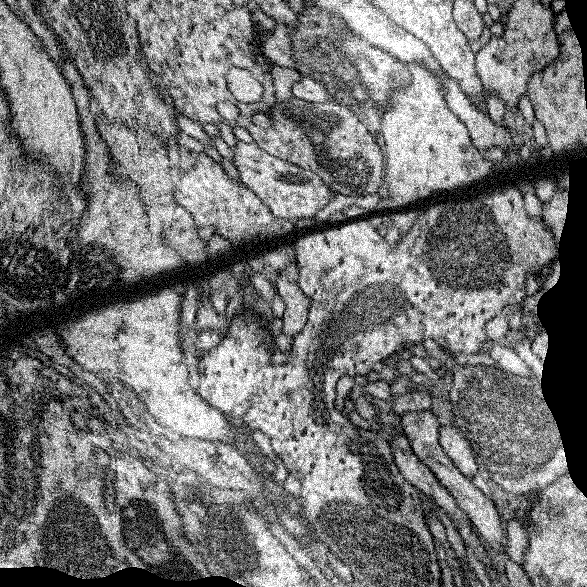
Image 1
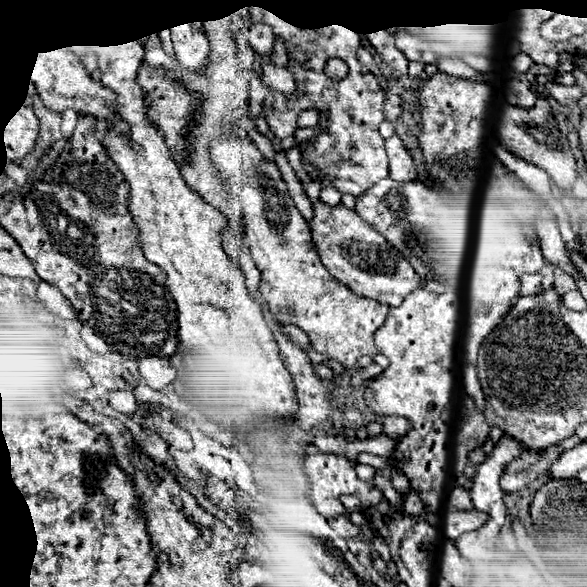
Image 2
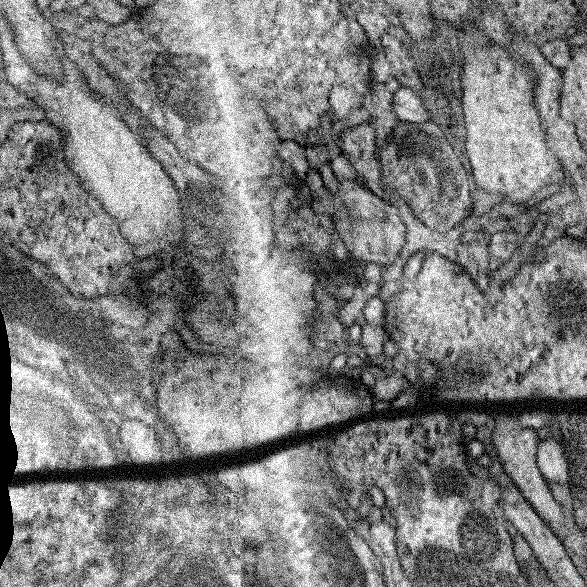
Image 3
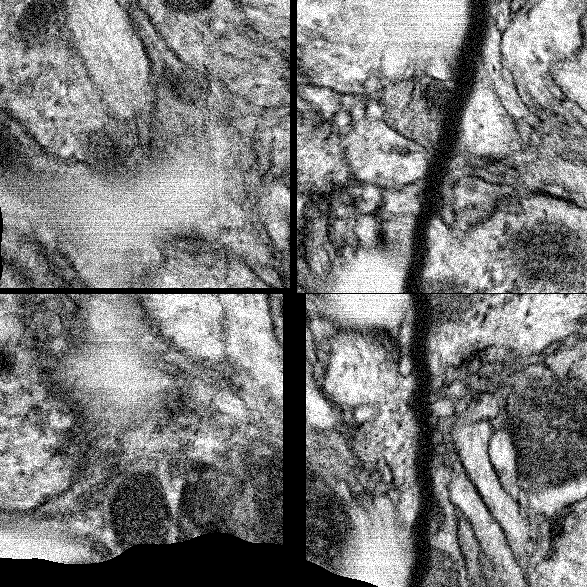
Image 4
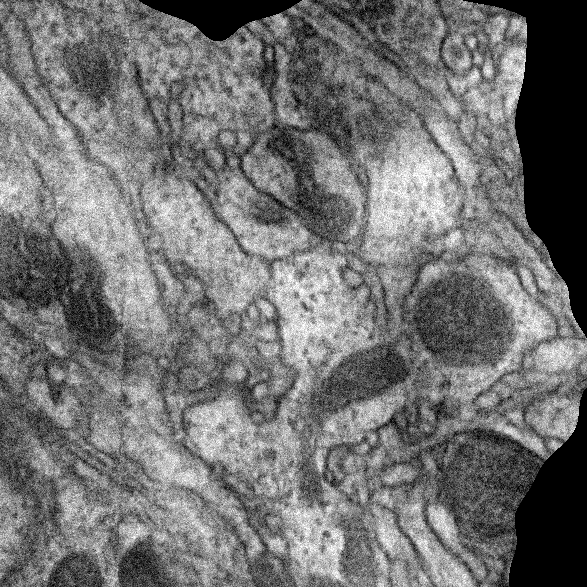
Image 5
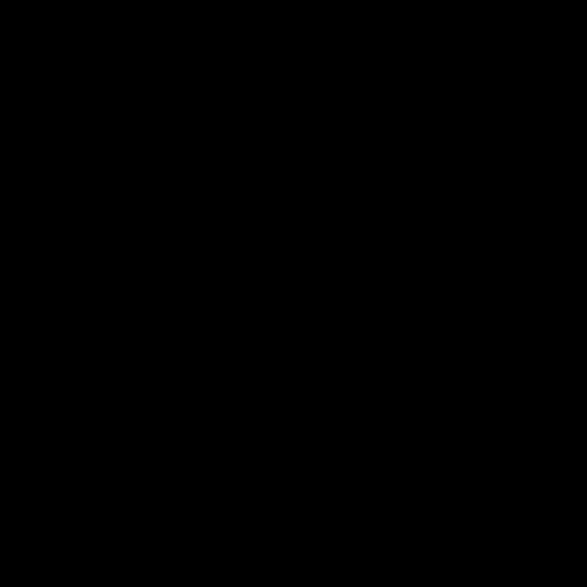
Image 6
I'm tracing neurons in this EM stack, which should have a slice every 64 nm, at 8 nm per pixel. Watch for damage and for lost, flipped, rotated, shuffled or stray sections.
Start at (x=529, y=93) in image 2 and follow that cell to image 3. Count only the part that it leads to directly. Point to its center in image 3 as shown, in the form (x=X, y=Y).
(x=555, y=51)

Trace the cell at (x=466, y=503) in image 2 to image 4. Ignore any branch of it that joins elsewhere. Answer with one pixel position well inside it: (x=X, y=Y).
(x=442, y=408)

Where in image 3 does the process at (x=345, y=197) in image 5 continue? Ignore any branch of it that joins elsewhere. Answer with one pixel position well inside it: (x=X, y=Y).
(x=418, y=163)

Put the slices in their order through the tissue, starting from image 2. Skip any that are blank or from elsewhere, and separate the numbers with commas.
2, 5, 1, 4, 3

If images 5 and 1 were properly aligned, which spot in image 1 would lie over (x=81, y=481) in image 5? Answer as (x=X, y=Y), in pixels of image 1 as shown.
(x=65, y=399)

